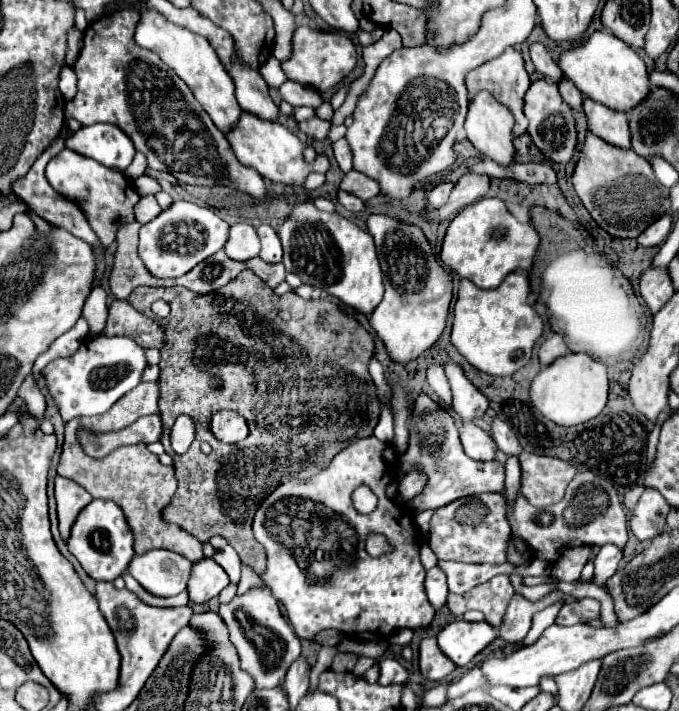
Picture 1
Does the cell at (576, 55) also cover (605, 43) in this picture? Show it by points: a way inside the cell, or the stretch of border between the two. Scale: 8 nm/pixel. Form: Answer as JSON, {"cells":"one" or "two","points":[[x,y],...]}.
{"cells":"one","points":[[590,53]]}

